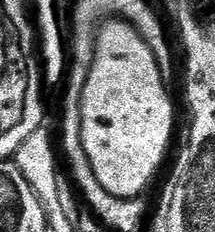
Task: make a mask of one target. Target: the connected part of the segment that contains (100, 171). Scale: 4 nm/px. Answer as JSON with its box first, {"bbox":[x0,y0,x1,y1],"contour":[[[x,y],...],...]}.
{"bbox":[80,20,176,198],"contour":[[[108,20],[101,25],[96,35],[96,55],[80,101],[82,148],[86,148],[86,156],[90,156],[90,168],[94,168],[98,184],[119,198],[138,198],[145,193],[143,190],[155,180],[172,142],[176,114],[172,111],[172,98],[160,74],[163,74],[162,68],[156,63],[150,44],[146,44],[129,22]]]}

